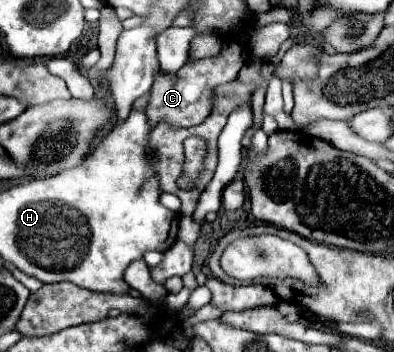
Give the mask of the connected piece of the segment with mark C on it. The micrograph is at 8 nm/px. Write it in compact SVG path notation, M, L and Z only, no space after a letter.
M230 41L222 47L218 57L188 61L176 75L162 75L160 71L156 71L154 85L150 91L150 101L146 107L146 117L150 127L156 127L158 123L168 123L176 129L200 125L214 107L212 91L222 83L234 81L242 65L244 65L244 47L238 41Z

